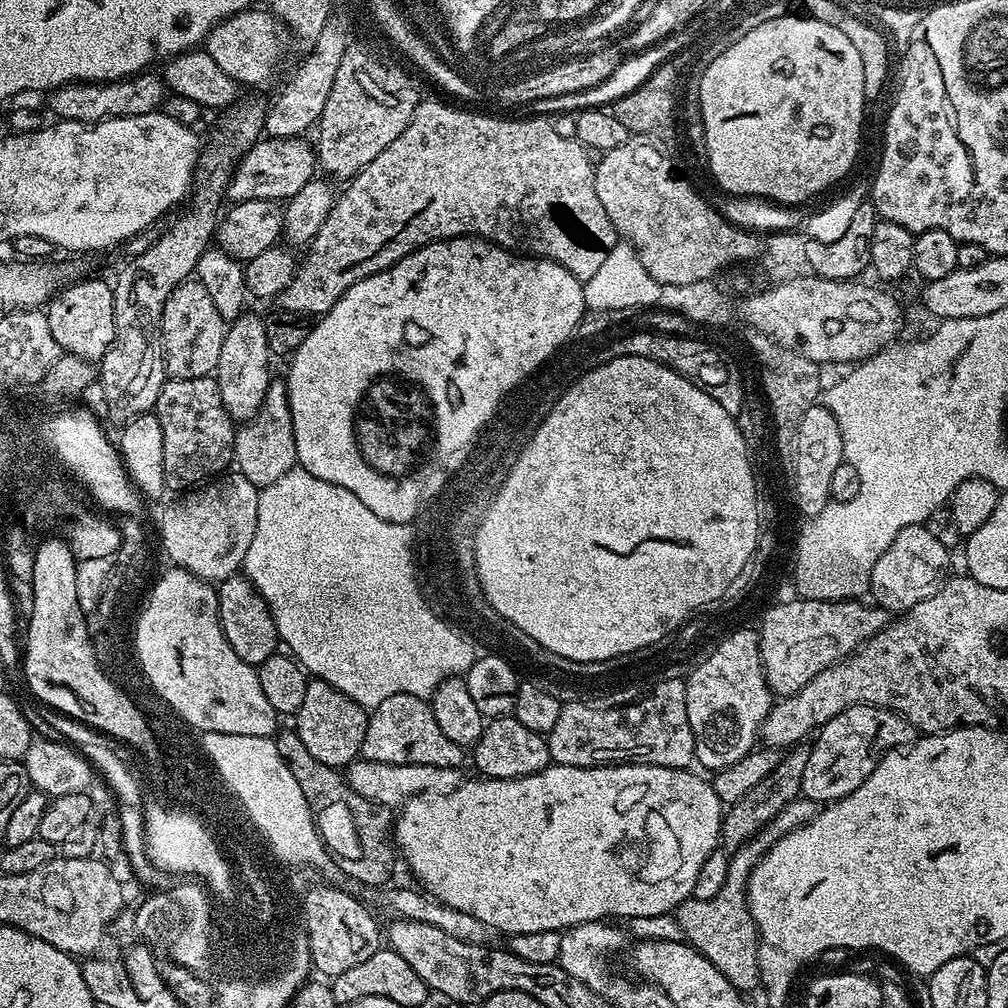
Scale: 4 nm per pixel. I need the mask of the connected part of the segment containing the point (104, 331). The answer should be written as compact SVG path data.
M80 280L77 284L61 287L60 291L46 305L50 330L54 334L54 342L58 342L61 353L76 355L80 359L99 362L116 337L114 326L114 302L112 301L112 284L104 280Z

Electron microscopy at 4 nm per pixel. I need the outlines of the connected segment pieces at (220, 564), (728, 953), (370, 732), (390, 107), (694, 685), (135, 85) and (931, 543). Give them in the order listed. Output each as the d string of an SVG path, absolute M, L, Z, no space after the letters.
M230 470L175 497L160 520L165 552L177 567L203 580L219 582L244 565L257 530L259 489L238 470Z
M798 798L782 810L772 819L761 832L756 832L749 838L748 843L743 844L739 850L731 853L728 858L726 870L726 882L722 890L714 894L714 898L705 900L686 899L676 908L674 913L680 935L687 943L691 944L697 952L700 952L734 986L741 994L757 991L760 988L760 971L758 970L758 946L760 935L756 933L756 923L748 909L748 879L756 868L756 864L777 840L786 834L798 830L803 824L809 824L816 817L818 805L814 800Z
M390 694L383 702L378 702L376 708L368 712L366 738L362 738L360 756L370 762L386 762L390 764L417 764L418 766L446 766L460 768L466 760L465 749L458 746L458 742L450 742L446 734L438 726L438 718L434 718L431 703L425 697L414 694Z
M356 52L352 56L343 55L315 129L319 171L333 181L351 180L406 130L421 99L421 89L408 88L408 80L400 72L384 72L380 64L372 64L368 56L356 56Z
M751 632L732 636L732 640L688 676L684 689L686 714L690 718L690 730L694 730L697 765L711 770L734 766L738 758L757 747L760 727L772 708L774 697L766 680L761 679L756 637Z
M145 70L127 80L108 80L105 84L85 84L73 82L61 88L53 88L47 93L48 108L53 117L61 120L77 120L83 124L96 124L110 118L130 118L138 114L150 114L163 105L165 96L169 95L164 85L163 75Z
M906 526L894 538L894 542L890 542L886 554L874 562L874 570L870 574L871 599L890 614L903 614L918 606L918 602L930 598L949 579L948 556L949 548L934 538L927 526Z

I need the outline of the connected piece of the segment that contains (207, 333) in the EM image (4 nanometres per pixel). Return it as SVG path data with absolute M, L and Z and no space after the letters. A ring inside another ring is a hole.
M189 278L184 283L177 285L172 293L166 298L166 306L162 310L162 318L160 319L160 341L164 344L164 362L167 375L171 379L176 378L196 378L211 375L218 366L218 354L222 354L222 342L224 341L224 333L226 331L226 322L222 318L222 314L218 314L218 309L214 307L214 301L210 299L210 294L206 294L206 286L202 286L200 281L195 278Z

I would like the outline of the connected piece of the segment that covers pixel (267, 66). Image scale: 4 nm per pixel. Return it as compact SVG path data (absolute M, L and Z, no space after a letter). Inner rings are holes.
M259 6L245 8L243 12L235 12L225 20L213 26L208 32L206 50L218 67L230 74L236 83L241 86L256 88L259 84L268 84L280 59L284 56L284 40L280 35L285 35L286 29L271 11L264 12Z

